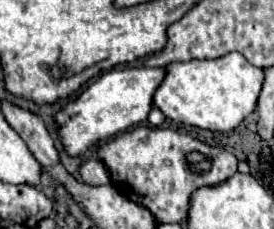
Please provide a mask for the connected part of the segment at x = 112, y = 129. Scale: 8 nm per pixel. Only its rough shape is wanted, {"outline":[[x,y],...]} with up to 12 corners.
{"outline":[[164,67],[110,69],[58,113],[68,155],[148,121]]}

